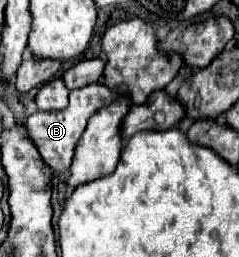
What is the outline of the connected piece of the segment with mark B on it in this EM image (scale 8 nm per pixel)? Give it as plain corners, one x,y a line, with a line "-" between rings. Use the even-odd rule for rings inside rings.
90,83
88,87
80,87
76,91
70,91
70,105
64,111
36,111
26,119
26,127
28,133
32,137
32,141
36,143
44,163
60,173
70,169
72,159
74,159
74,149
78,139
82,137
88,119
102,107
106,107
108,103
112,103
114,99
114,91
110,91
104,83

